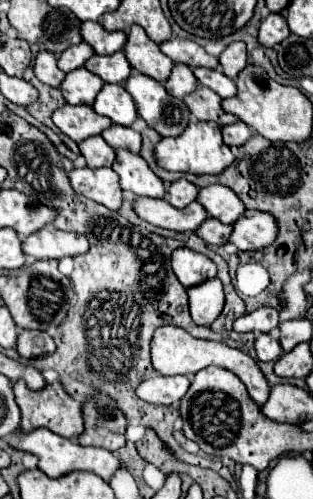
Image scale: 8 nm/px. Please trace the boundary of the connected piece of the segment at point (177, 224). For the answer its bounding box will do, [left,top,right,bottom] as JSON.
[133,197,207,231]

